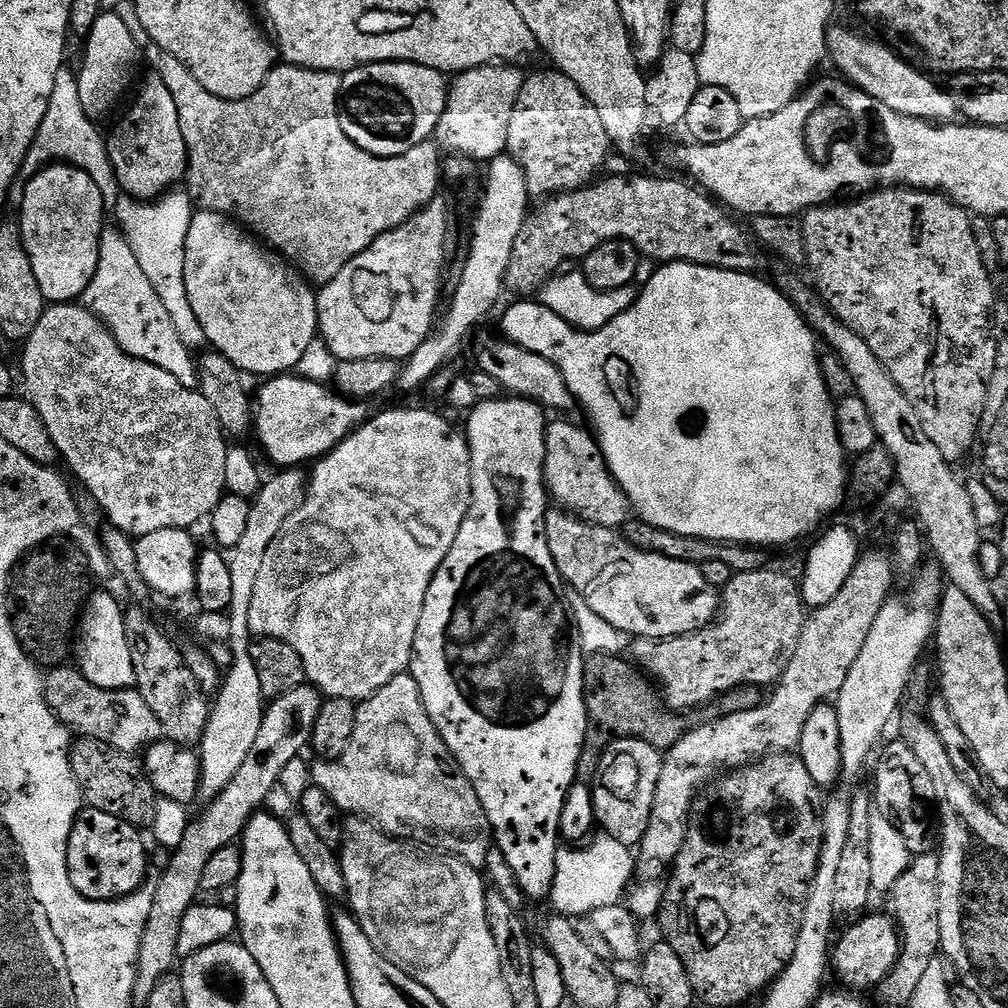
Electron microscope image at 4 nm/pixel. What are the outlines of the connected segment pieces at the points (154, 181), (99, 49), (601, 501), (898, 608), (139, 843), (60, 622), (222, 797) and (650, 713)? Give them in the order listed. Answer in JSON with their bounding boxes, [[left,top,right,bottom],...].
[[107,74,188,200],[78,10,138,122],[544,418,630,529],[835,562,946,776],[68,808,148,900],[10,542,94,670],[136,686,324,978],[576,654,690,782]]

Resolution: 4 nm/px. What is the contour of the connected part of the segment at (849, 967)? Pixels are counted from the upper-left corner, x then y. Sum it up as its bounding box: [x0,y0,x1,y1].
[830,911,900,990]

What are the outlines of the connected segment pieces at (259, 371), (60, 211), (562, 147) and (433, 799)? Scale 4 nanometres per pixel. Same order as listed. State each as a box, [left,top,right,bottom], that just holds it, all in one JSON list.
[[186,211,318,378],[18,162,106,305],[507,70,610,197],[311,675,494,870]]

